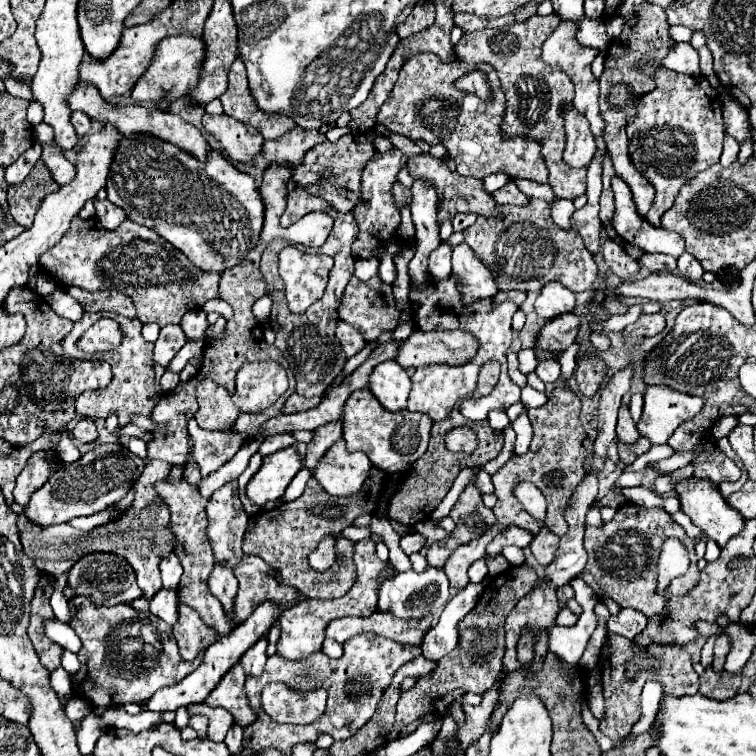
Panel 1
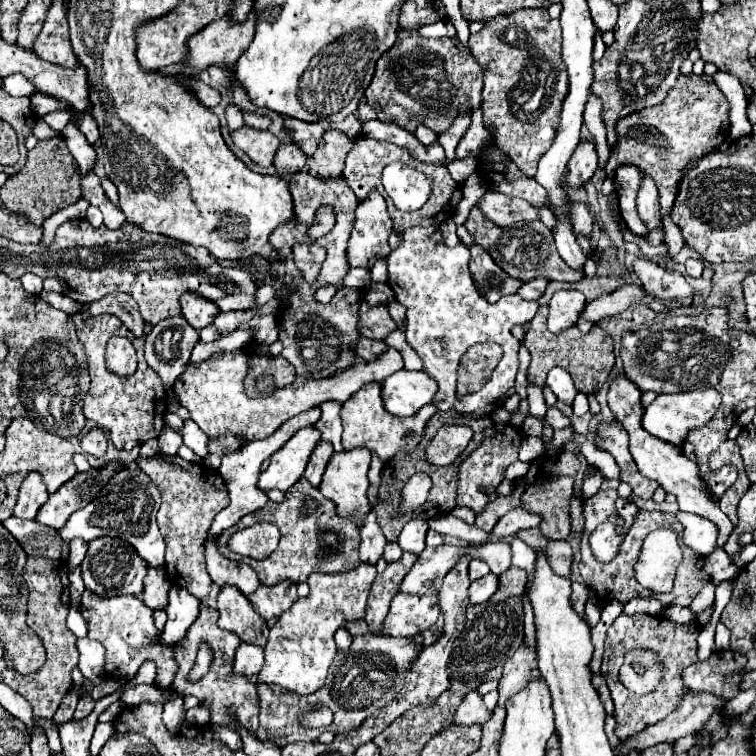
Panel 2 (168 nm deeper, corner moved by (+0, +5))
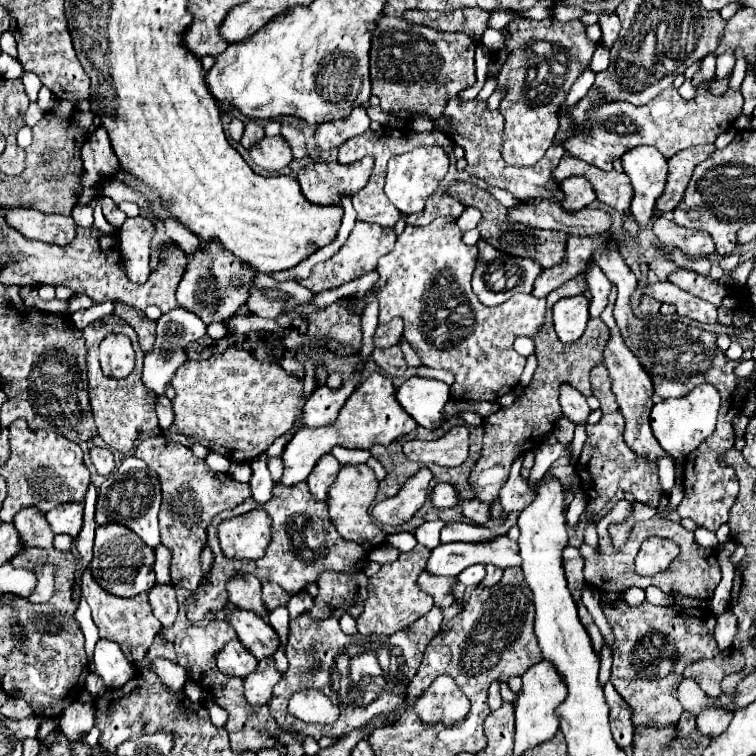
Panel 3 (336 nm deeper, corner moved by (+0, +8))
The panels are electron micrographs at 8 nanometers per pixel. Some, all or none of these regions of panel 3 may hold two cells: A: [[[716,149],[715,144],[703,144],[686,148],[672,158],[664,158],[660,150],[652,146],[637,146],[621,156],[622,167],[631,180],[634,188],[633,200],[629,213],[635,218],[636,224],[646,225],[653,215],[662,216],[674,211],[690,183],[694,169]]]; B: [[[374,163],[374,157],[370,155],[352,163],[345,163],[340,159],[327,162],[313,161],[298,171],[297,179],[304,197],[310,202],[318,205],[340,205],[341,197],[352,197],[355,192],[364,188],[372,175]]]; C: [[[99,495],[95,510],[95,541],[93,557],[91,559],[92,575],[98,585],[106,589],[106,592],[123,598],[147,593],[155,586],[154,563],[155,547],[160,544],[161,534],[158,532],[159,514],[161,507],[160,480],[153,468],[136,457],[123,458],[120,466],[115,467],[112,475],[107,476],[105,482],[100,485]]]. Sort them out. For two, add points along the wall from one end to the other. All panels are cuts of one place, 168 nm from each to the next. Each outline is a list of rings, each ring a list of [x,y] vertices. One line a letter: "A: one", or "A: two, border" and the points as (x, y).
A: two, border (668, 159), (668, 176), (664, 189), (652, 206), (653, 214)
B: one
C: two, border (97, 526), (110, 521), (124, 523), (154, 549)

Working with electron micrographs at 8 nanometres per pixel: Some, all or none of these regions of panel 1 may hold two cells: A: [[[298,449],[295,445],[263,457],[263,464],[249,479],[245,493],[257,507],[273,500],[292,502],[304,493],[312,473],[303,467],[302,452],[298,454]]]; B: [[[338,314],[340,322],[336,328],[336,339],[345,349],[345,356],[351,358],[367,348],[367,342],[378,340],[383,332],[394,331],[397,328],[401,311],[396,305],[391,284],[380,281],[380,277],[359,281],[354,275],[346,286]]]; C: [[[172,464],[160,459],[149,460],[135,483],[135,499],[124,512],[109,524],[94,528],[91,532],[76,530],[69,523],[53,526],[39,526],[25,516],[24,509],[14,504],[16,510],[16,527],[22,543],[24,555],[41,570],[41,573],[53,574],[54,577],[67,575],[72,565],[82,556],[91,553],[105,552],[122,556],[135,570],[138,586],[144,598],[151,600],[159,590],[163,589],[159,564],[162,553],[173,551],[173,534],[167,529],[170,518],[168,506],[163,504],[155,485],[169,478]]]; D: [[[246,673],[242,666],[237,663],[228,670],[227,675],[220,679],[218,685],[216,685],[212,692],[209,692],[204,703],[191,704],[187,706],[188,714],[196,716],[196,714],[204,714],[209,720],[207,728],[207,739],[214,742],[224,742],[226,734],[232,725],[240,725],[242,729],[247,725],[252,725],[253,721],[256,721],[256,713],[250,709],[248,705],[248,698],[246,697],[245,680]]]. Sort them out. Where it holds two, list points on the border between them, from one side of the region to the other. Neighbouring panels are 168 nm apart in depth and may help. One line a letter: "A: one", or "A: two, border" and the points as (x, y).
A: two, border (303, 467), (285, 487), (281, 499)
B: two, border (340, 321), (346, 321), (353, 326), (366, 342)
C: one
D: two, border (204, 703), (211, 707), (223, 707), (232, 716), (235, 724)

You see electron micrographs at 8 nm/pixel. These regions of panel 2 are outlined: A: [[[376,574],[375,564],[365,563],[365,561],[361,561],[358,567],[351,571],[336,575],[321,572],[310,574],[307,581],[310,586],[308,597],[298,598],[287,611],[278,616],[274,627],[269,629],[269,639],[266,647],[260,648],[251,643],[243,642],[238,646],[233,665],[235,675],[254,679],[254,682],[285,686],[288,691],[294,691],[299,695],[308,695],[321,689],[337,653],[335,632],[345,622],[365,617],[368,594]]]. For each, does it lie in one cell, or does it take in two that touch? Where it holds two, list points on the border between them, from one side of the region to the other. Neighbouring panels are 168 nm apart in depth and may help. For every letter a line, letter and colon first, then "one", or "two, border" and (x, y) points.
A: two, border (263, 647), (263, 665), (254, 678)

